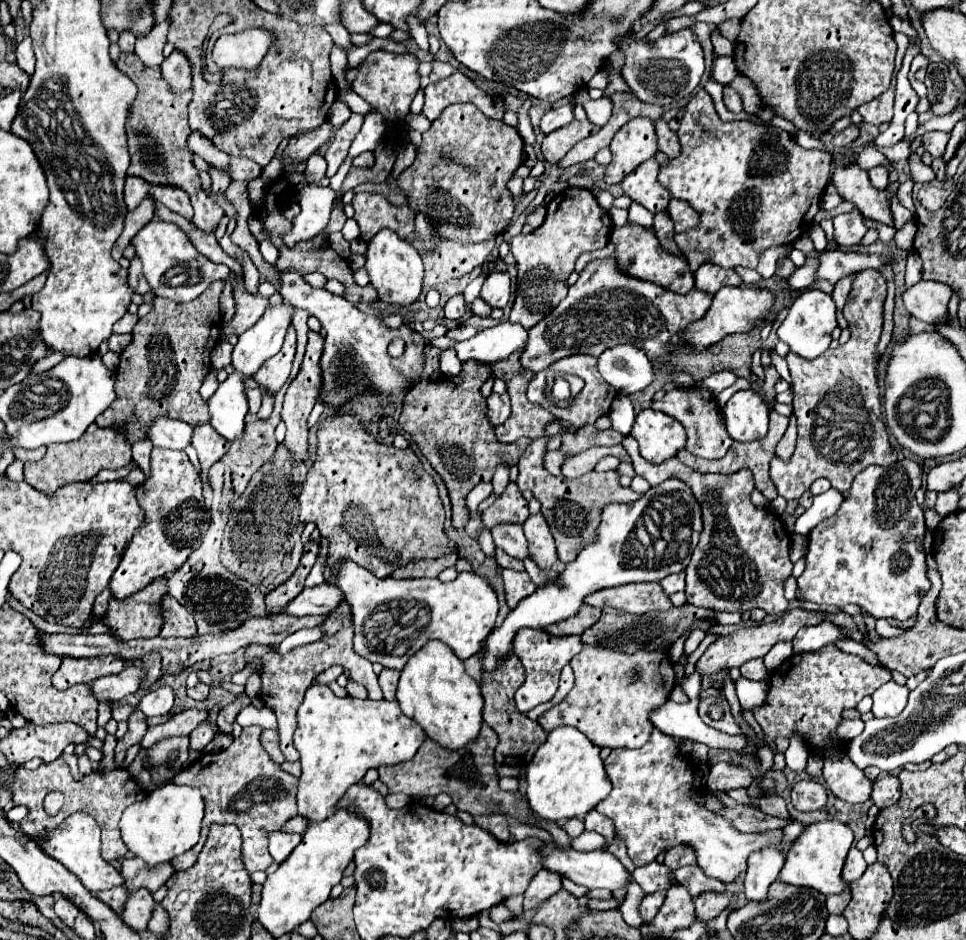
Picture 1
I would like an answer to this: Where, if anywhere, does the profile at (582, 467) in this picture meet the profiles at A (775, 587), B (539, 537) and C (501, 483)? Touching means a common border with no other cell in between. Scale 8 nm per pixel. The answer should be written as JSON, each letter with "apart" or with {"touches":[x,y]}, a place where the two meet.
{"A":{"touches":[626,452]},"B":"apart","C":"apart"}

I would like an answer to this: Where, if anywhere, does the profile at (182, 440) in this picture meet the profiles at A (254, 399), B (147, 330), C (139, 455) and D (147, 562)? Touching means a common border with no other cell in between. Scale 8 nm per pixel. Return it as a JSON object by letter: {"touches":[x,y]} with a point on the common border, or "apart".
{"A":"apart","B":{"touches":[167,417]},"C":{"touches":[150,440]},"D":{"touches":[167,448]}}

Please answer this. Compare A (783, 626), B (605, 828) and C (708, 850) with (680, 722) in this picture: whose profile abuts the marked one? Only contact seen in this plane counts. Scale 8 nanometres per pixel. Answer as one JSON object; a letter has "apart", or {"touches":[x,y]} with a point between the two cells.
{"A":{"touches":[698,672]},"B":"apart","C":{"touches":[663,732]}}

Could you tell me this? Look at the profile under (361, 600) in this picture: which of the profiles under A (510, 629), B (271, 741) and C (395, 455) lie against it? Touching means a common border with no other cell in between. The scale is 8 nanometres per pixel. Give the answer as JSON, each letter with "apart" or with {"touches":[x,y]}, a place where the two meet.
{"A":{"touches":[485,640]},"B":"apart","C":{"touches":[360,566]}}

